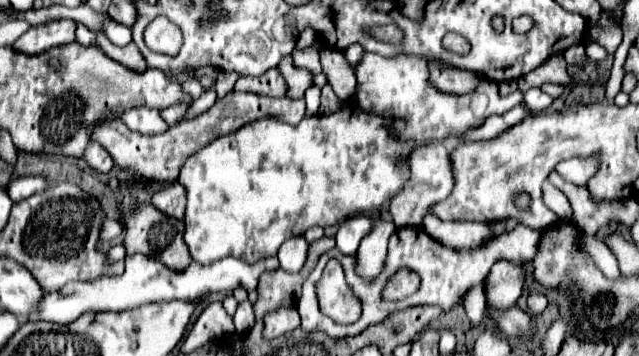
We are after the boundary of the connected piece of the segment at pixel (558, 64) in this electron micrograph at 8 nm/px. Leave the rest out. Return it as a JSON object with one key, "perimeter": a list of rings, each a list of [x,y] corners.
{"perimeter":[[[562,53],[552,55],[548,61],[544,61],[540,67],[536,67],[534,71],[530,71],[528,75],[518,79],[518,89],[526,91],[530,87],[540,87],[542,83],[560,83],[560,85],[568,85],[570,77],[566,73],[566,59]]]}

